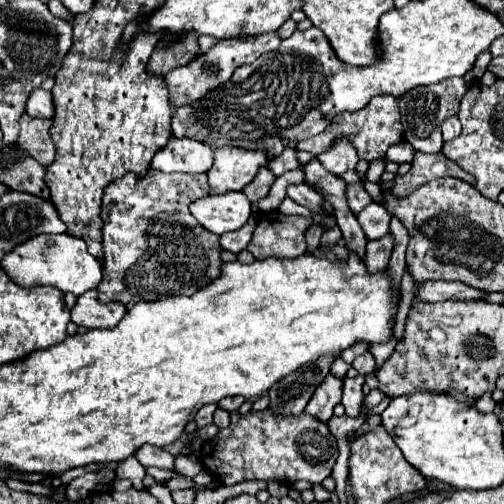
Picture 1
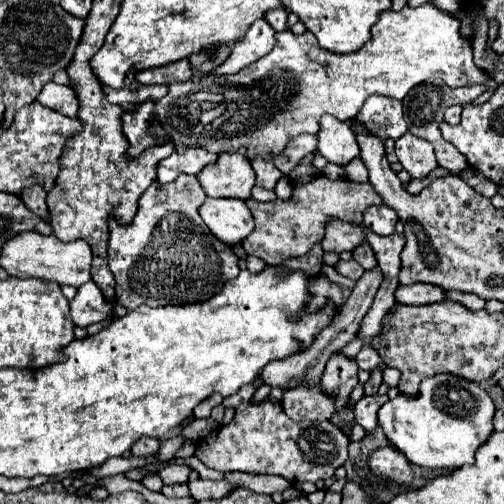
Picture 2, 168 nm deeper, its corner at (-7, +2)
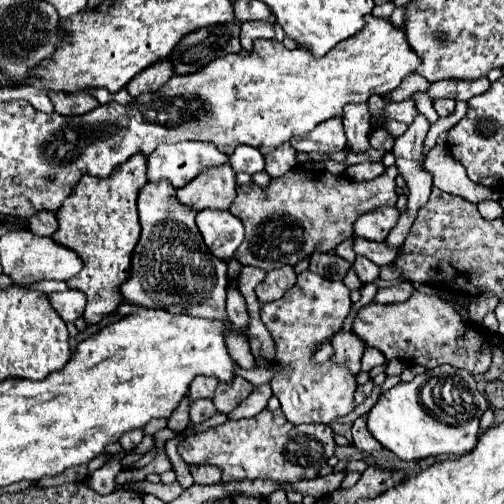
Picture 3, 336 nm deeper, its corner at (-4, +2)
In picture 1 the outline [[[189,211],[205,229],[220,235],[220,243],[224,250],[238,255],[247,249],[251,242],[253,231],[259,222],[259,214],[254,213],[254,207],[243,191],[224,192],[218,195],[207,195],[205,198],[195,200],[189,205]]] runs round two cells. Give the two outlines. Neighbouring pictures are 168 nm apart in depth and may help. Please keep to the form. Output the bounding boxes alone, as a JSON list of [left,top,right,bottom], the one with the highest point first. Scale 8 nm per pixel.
[[189,191,254,235],[220,213,259,255]]

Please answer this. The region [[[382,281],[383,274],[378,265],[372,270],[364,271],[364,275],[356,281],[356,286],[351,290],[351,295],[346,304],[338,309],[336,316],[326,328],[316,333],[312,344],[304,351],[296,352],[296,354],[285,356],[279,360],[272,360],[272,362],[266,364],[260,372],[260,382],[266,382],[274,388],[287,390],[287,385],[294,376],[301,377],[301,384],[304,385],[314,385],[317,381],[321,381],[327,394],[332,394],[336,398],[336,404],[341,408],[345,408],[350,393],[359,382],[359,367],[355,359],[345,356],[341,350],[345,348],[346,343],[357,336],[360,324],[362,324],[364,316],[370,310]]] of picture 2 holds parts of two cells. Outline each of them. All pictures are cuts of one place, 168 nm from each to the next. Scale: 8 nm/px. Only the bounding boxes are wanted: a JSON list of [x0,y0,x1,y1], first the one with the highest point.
[[260,265,383,390],[321,351,359,408]]

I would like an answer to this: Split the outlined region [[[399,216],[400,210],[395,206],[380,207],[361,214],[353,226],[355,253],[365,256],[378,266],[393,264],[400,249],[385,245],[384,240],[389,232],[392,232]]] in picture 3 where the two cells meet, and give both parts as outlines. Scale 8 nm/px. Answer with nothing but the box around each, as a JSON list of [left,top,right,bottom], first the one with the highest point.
[[353,206,400,242],[353,236,400,266]]

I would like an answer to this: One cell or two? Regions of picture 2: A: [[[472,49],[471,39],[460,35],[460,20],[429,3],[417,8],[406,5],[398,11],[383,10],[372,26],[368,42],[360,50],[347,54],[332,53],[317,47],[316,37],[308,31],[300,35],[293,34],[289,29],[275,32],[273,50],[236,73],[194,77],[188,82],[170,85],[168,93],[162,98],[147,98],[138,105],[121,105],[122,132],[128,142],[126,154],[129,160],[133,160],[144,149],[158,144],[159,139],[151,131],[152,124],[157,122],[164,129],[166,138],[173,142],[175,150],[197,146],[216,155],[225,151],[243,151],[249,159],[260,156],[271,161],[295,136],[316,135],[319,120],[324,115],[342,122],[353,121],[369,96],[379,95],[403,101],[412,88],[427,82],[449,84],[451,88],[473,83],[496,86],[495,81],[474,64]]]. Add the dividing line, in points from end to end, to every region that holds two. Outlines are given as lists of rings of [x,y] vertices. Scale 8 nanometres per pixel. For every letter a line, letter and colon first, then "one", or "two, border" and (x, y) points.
A: one

